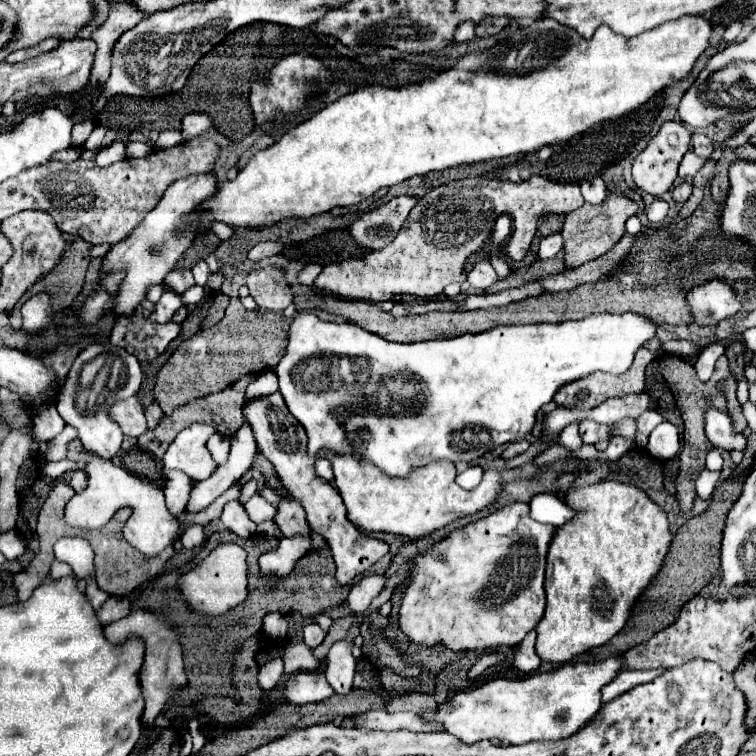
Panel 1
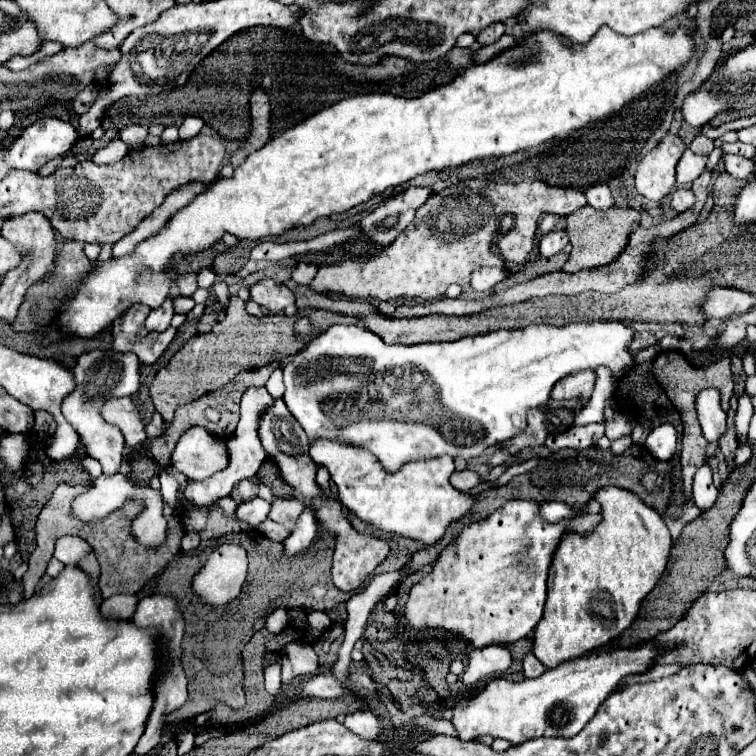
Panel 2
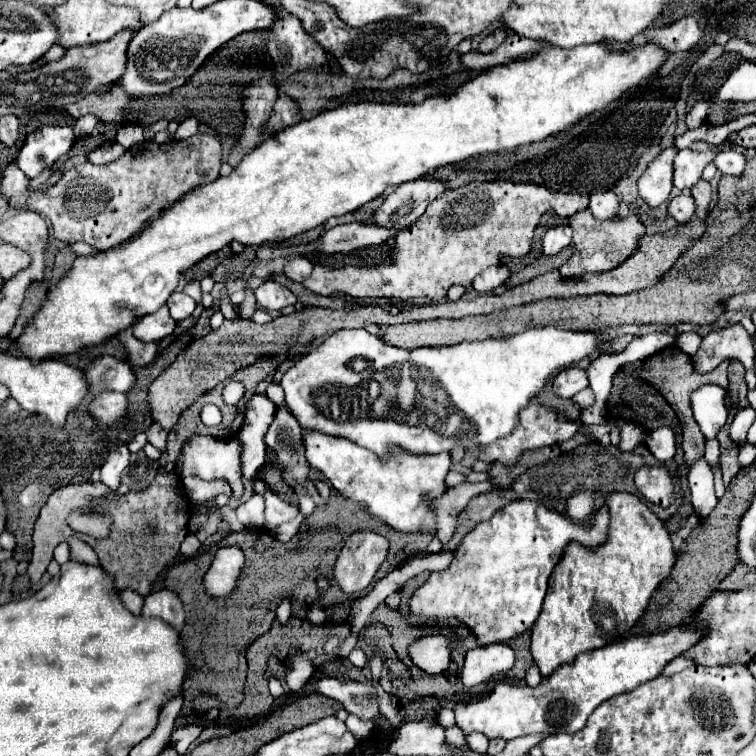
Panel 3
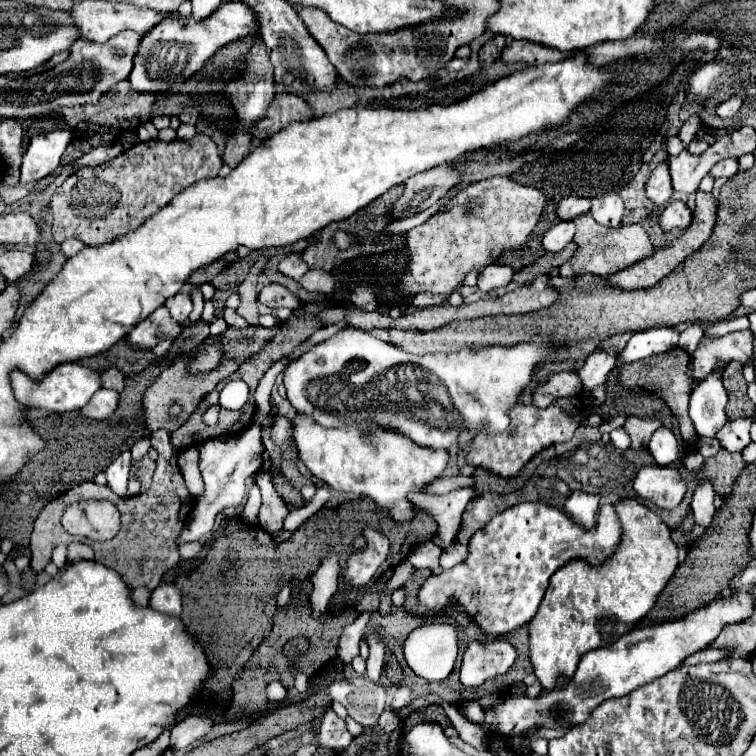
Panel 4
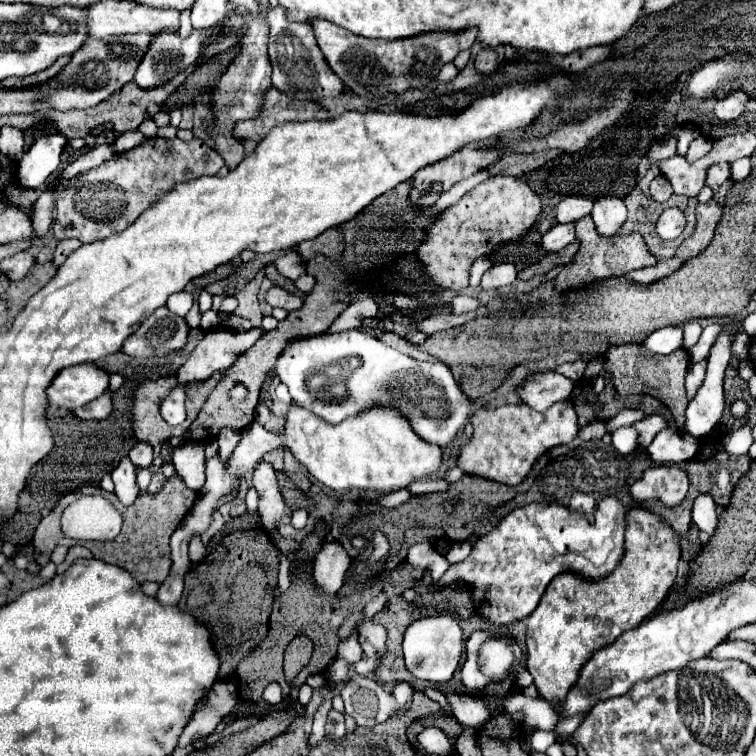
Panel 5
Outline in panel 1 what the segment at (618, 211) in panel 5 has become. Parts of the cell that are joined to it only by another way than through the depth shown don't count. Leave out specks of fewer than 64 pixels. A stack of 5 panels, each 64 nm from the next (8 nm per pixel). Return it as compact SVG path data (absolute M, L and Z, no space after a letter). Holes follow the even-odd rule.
M588 178L588 180L580 180L580 190L582 190L582 196L586 198L586 202L590 204L600 204L604 198L606 198L606 184L598 178Z

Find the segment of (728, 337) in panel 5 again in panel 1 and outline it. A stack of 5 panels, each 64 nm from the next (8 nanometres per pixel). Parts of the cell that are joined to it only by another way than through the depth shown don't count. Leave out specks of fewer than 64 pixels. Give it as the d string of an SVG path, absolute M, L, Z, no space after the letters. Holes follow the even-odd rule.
M716 408L706 410L706 436L712 446L720 450L748 450L748 438L744 434L738 434L734 430L734 420Z

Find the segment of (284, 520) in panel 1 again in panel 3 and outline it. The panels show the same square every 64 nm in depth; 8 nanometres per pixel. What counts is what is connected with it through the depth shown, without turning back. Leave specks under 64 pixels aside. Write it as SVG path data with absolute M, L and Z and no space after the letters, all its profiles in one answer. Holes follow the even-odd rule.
M266 494L266 524L268 526L278 526L284 522L290 522L298 516L298 506L288 504L284 500L280 500L276 494Z

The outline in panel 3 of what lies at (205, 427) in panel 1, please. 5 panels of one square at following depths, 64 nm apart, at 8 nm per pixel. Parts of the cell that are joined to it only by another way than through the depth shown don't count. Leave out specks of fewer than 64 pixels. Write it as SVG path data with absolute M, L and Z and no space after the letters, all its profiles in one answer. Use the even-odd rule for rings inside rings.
M190 436L180 450L178 462L176 462L176 474L178 476L196 476L196 478L204 478L204 480L214 480L214 478L226 478L232 486L232 496L218 496L212 502L208 502L210 506L224 506L228 504L232 498L240 498L244 494L244 486L242 486L242 474L240 474L240 444L238 440L230 438L214 438L214 436Z

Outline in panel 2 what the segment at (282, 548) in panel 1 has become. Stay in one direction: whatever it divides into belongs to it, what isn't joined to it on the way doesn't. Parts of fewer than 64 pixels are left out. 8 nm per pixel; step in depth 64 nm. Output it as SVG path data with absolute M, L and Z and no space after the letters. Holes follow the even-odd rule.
M306 506L306 510L302 512L302 516L298 518L298 524L296 524L294 532L282 542L284 544L284 556L292 558L292 556L308 550L308 546L312 544L312 540L316 536L316 530L318 530L316 520L314 520L310 508Z

